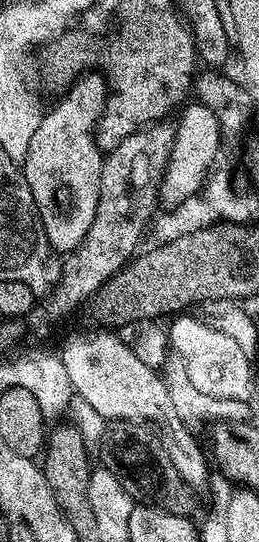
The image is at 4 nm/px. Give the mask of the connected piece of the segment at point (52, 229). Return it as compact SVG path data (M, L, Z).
M84 73L67 88L61 103L45 110L38 129L27 136L28 152L22 159L24 180L37 209L46 213L50 245L58 253L80 247L94 225L98 209L104 155L96 139L96 125L108 106L109 85L100 73Z

